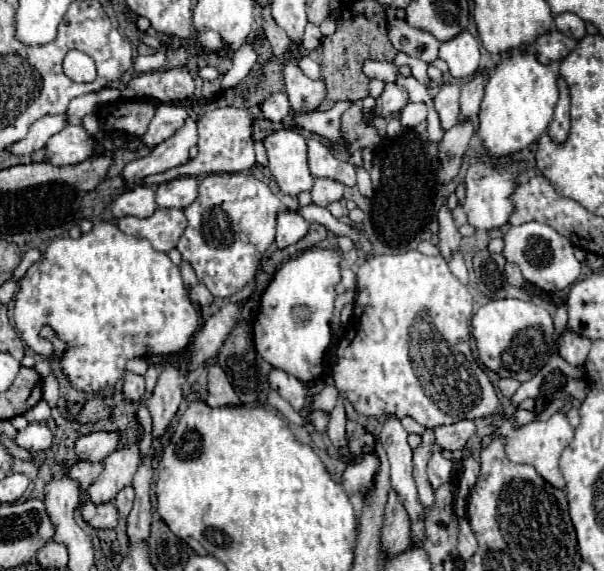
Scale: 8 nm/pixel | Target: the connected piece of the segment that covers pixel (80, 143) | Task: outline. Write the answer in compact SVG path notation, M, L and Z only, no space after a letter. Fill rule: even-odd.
M65 126L45 144L45 162L53 166L71 166L93 156L93 138L81 126Z

